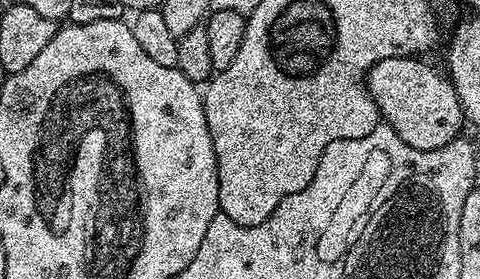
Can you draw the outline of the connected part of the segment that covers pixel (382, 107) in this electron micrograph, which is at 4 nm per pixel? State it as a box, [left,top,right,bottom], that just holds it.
[366,56,464,150]

